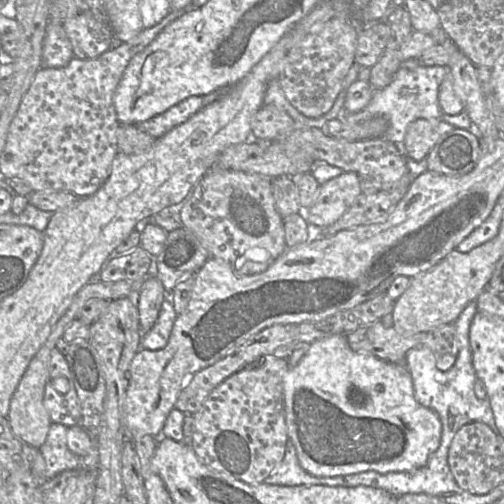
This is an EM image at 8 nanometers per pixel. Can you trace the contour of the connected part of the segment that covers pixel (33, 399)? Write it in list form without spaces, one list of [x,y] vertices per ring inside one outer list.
[[[47,340],[47,342],[30,361],[15,392],[12,395],[9,412],[6,417],[13,433],[33,448],[40,448],[44,444],[51,425],[49,414],[43,404],[43,396],[48,378],[50,352],[56,347],[57,341],[58,340]]]

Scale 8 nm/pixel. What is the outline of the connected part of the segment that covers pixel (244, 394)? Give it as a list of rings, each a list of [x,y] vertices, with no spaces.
[[[274,355],[263,356],[225,379],[211,391],[200,409],[193,414],[194,423],[190,445],[206,466],[249,485],[265,483],[266,478],[285,456],[288,433],[283,385],[290,369],[285,359]]]

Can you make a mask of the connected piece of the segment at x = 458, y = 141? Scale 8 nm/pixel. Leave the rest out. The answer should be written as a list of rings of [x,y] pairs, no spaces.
[[[455,128],[440,137],[427,156],[429,171],[447,176],[471,172],[481,158],[479,137],[468,130]]]

